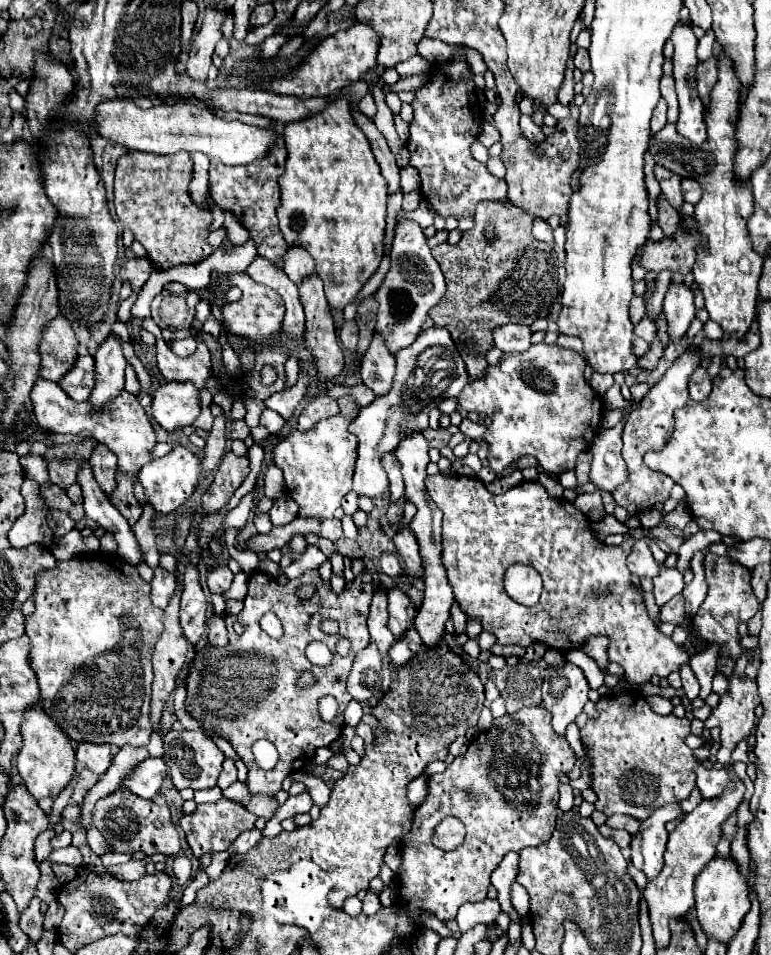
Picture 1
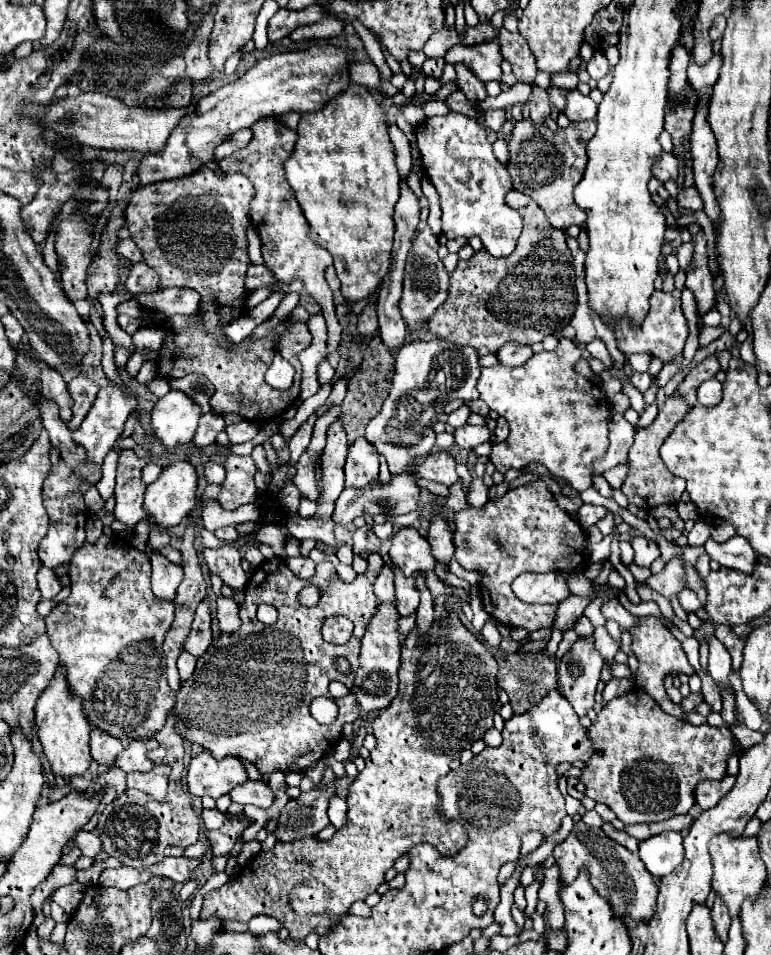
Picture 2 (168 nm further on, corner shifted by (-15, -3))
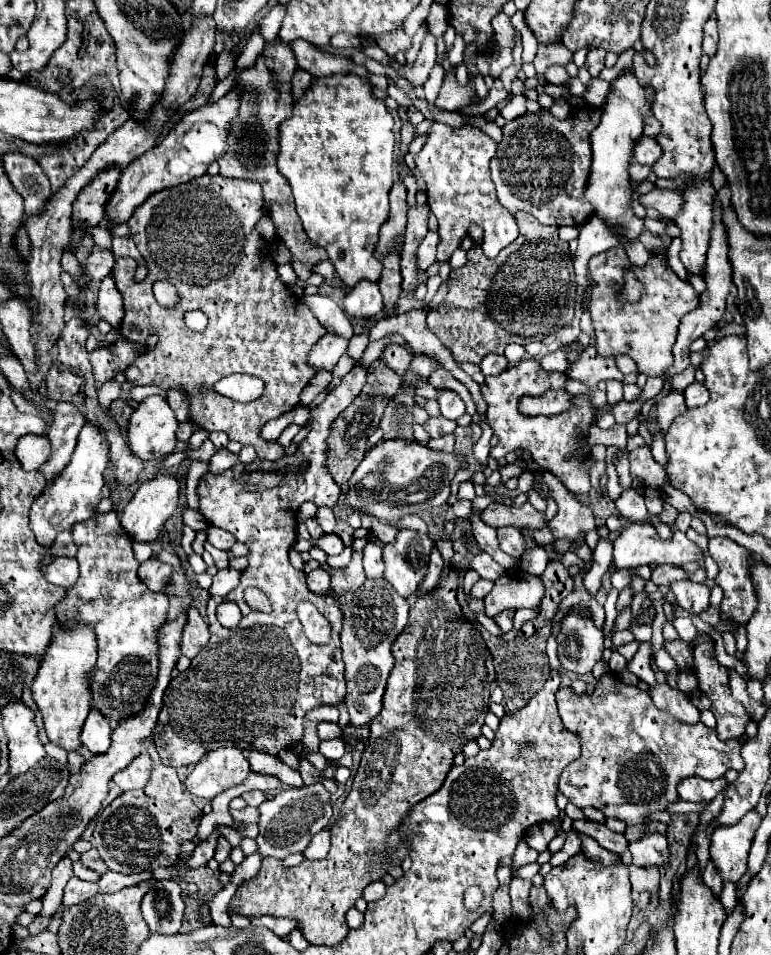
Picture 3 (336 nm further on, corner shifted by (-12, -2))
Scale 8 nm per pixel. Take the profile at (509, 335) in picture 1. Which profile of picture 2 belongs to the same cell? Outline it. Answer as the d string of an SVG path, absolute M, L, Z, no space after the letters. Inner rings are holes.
M512 342L512 344L504 344L496 352L496 356L498 356L498 360L500 360L502 366L514 368L514 366L526 364L530 360L530 356L532 356L532 350L530 350L530 346L520 346L520 344Z

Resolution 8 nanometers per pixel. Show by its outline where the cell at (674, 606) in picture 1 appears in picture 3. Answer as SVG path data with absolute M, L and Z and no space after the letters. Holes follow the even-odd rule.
M677 581L671 585L677 603L689 613L701 613L709 607L709 587L693 581Z

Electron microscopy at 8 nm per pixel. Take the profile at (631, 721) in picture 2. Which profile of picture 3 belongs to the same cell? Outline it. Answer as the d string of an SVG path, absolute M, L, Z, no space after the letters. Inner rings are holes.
M603 675L593 695L577 697L571 689L561 689L557 693L557 705L559 715L565 723L565 727L579 735L583 751L577 761L573 761L563 773L559 781L561 793L577 807L597 807L605 813L605 817L621 819L625 825L639 825L643 823L651 813L667 811L667 805L679 801L677 785L685 777L723 777L727 769L741 771L743 759L741 759L741 743L735 739L721 741L717 737L715 729L705 727L701 721L695 725L677 723L673 715L667 711L661 711L653 705L647 691L641 691L639 687L625 685L623 681L615 679L615 675Z

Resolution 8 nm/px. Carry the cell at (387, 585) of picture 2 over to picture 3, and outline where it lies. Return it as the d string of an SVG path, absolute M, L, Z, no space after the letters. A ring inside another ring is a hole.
M367 543L363 549L363 567L365 567L365 575L367 579L377 579L383 577L385 571L385 563L383 563L383 549L377 543Z

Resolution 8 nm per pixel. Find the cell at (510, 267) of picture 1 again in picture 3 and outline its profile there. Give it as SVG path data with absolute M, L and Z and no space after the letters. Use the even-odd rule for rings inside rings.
M527 211L515 213L519 223L519 237L505 247L495 259L487 259L477 247L467 251L467 263L459 269L451 269L449 293L445 301L429 311L429 331L453 353L457 363L481 363L489 353L503 353L507 343L531 343L543 341L545 335L571 323L575 315L575 273L569 253L569 245L559 239L557 227L545 227Z

